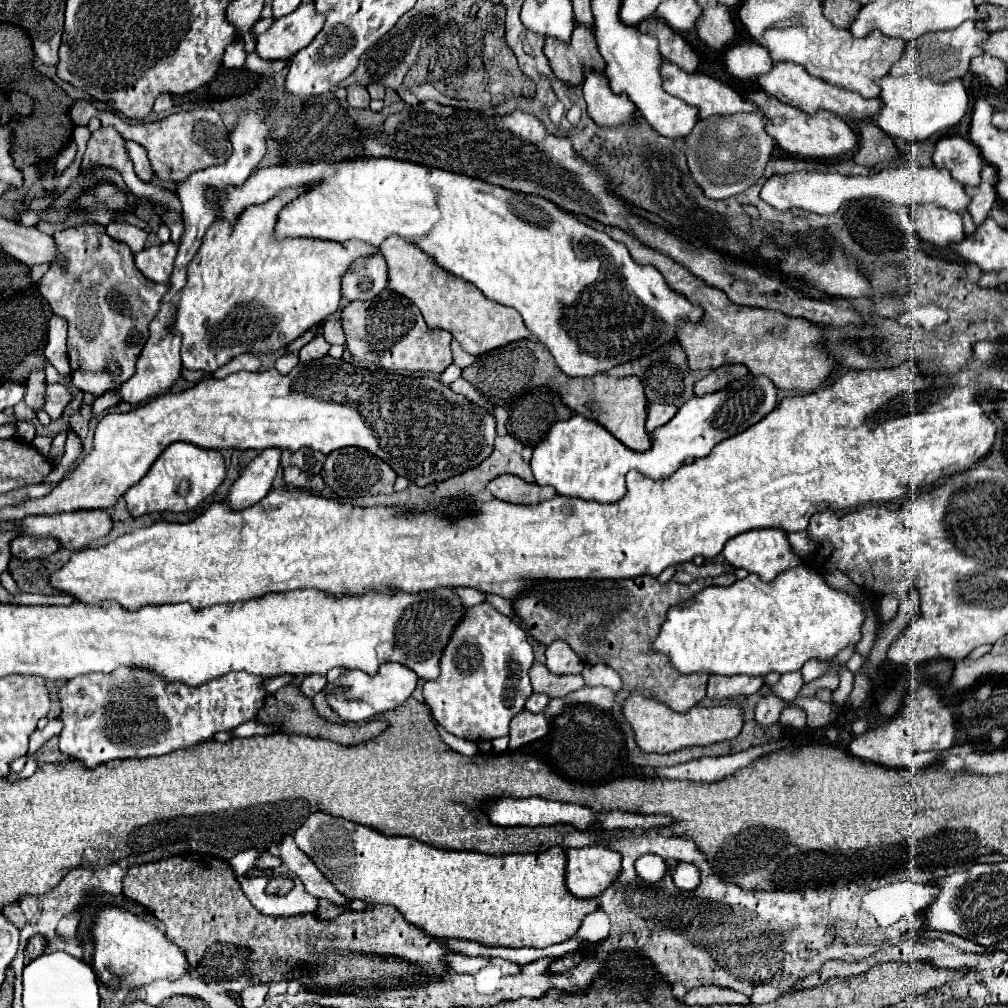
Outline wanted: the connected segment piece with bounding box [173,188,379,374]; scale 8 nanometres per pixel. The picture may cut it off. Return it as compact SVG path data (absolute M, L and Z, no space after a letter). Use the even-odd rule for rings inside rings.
M289 188L289 190L283 190L281 194L277 194L275 198L263 202L263 204L253 204L253 206L247 206L235 220L235 224L229 224L227 220L215 220L205 236L203 236L203 244L197 252L197 256L189 262L189 268L187 268L187 284L185 288L181 290L181 304L179 304L179 312L177 312L177 320L175 320L175 326L173 326L173 332L181 334L181 361L182 365L188 370L203 370L207 374L215 372L217 368L225 366L233 356L241 354L241 352L255 352L255 354L263 354L263 352L275 352L283 346L287 346L289 342L293 342L295 338L299 338L303 332L307 332L309 328L325 322L337 308L339 308L339 302L341 302L341 278L343 274L353 266L353 262L357 258L363 258L363 256L373 256L373 254L379 254L379 248L373 246L373 244L367 244L367 242L361 242L361 240L345 240L345 242L333 242L333 240L319 240L319 238L283 238L283 240L277 240L275 238L275 224L277 224L277 214L285 208L285 204L289 204L291 200L295 200L297 196L301 196L305 192L305 188Z

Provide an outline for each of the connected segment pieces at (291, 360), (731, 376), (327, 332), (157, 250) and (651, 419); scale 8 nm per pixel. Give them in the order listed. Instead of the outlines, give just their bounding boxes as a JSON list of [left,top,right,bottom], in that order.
[[275,352,299,374],[695,364,747,396],[323,320,345,344],[133,240,177,282],[647,404,677,434]]

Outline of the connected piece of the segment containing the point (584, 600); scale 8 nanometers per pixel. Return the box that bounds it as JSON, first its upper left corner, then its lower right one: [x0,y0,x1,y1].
[515,576,735,712]

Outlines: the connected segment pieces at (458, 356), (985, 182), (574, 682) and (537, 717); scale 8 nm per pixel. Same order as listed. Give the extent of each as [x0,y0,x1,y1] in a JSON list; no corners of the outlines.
[[451,340,477,368],[965,164,997,224],[529,662,585,698],[509,710,549,750]]

